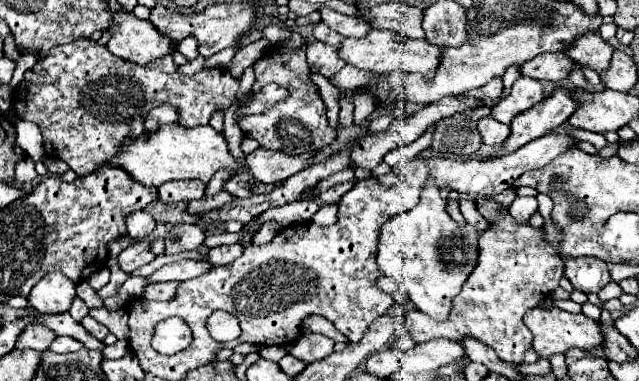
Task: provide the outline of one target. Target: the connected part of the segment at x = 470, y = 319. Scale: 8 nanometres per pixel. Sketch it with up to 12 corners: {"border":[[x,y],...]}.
{"border":[[495,200],[449,320],[409,310],[417,344],[471,334],[503,362],[533,342],[523,314],[559,286],[541,228]]}

